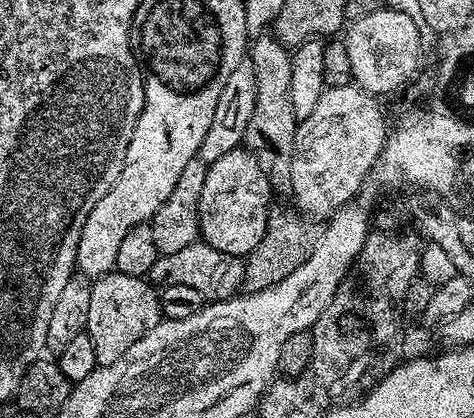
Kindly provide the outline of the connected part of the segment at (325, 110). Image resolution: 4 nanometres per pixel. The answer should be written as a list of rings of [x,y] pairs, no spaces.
[[[355,83],[337,88],[325,87],[322,98],[318,98],[318,107],[310,118],[299,121],[294,142],[294,154],[290,166],[290,192],[296,195],[295,207],[305,217],[313,221],[327,221],[345,204],[353,203],[368,176],[368,171],[377,167],[384,142],[390,135],[389,125],[384,125],[384,112],[375,95],[365,92]]]

